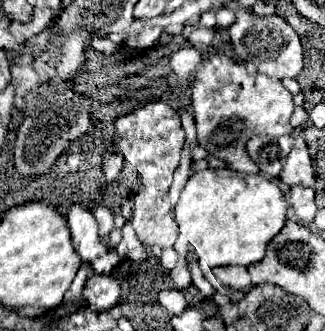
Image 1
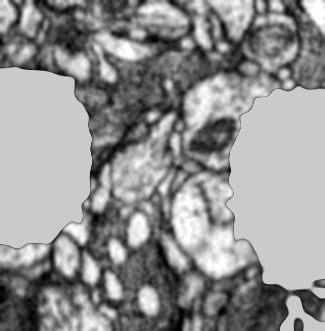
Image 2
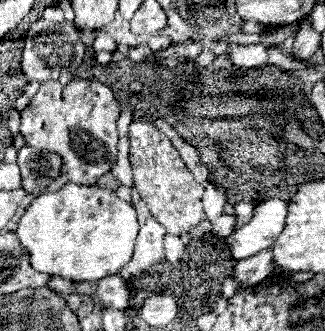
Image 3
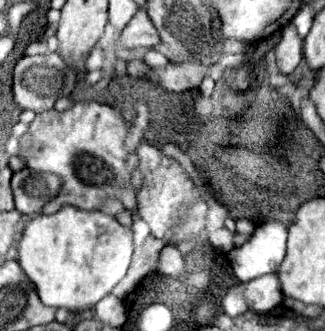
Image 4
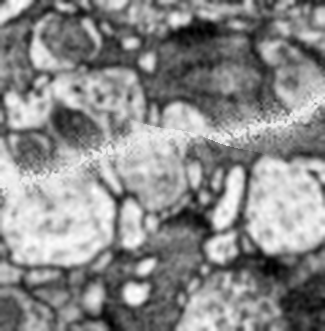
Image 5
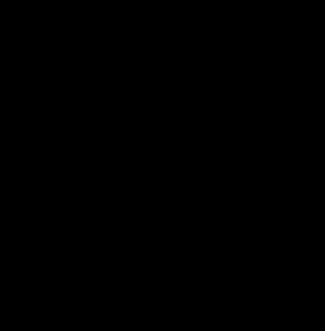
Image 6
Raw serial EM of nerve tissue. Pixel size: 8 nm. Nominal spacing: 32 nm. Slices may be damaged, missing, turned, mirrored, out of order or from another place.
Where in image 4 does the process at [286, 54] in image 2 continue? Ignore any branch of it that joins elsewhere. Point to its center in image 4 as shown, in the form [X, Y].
[39, 80]

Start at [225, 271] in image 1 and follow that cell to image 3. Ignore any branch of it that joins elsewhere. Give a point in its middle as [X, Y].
[59, 284]

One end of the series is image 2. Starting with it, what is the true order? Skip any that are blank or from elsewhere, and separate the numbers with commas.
2, 4, 3, 5, 1

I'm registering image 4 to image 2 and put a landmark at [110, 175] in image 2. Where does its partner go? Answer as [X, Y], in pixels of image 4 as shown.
[205, 208]

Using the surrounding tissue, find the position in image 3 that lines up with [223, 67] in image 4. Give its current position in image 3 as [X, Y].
[230, 42]

